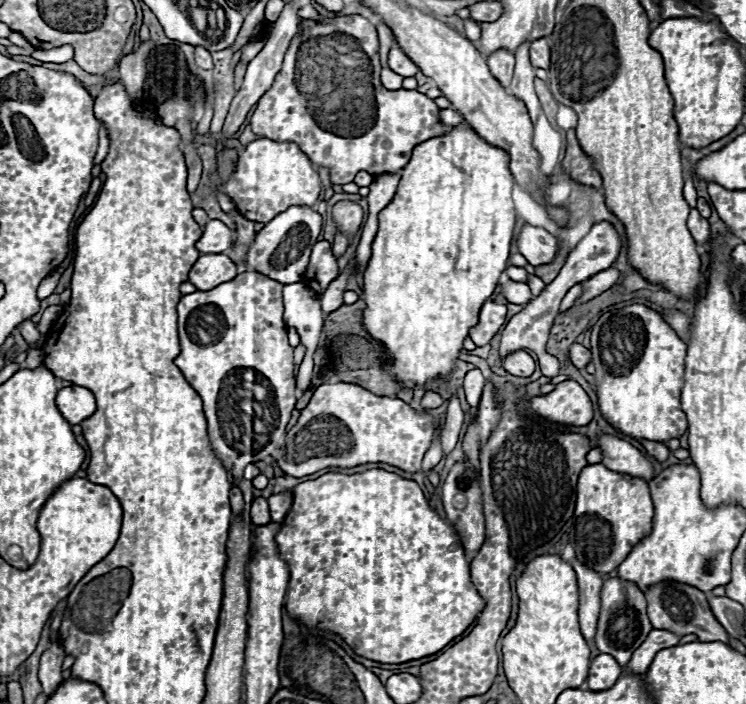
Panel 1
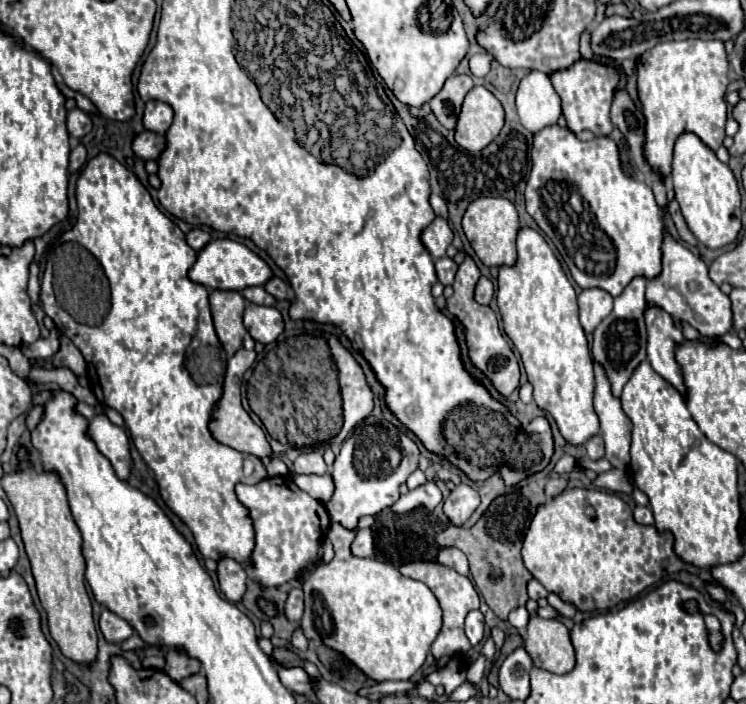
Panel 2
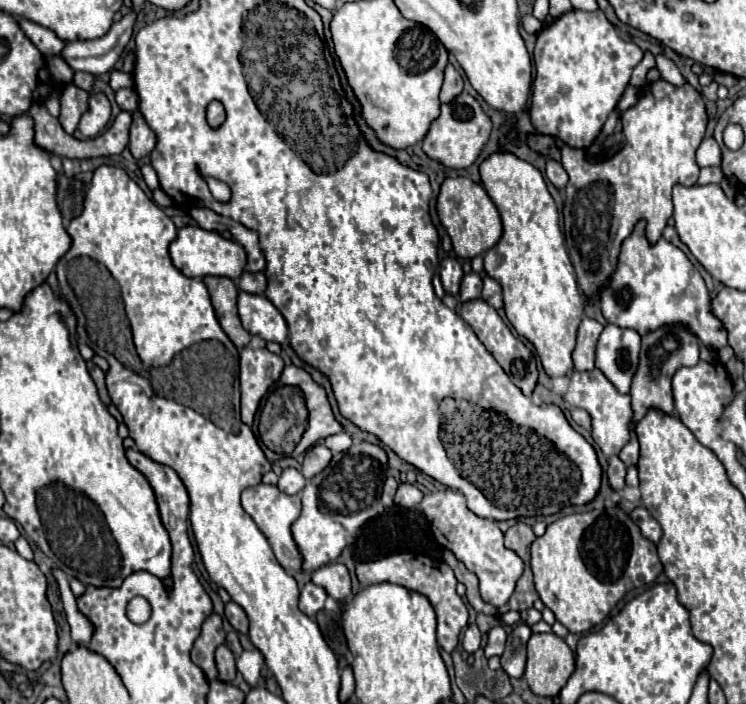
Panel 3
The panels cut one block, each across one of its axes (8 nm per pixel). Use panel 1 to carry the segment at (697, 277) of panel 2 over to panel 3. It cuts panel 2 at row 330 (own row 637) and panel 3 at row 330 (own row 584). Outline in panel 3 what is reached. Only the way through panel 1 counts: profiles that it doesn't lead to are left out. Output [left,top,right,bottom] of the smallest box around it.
[632,324,700,426]

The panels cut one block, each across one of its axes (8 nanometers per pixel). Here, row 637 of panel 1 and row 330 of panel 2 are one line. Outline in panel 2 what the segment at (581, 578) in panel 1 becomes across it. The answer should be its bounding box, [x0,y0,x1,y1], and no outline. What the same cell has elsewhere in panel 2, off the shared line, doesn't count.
[578,288,612,334]

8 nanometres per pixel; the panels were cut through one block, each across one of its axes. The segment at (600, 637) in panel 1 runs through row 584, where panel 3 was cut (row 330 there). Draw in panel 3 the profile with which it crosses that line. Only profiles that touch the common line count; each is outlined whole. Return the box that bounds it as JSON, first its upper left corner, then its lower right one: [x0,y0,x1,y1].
[596,324,640,394]

